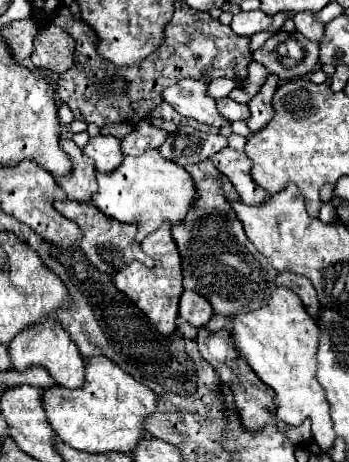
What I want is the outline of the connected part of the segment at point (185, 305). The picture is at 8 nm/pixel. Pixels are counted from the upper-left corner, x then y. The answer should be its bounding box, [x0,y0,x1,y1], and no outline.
[179,291,213,327]

